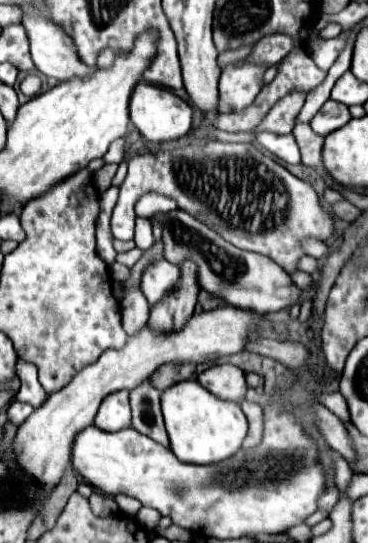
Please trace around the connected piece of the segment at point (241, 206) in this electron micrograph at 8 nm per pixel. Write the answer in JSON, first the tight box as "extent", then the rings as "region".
{"extent":[112,144,334,272],"region":[[[190,144],[186,148],[180,148],[180,154],[174,152],[156,152],[156,154],[144,154],[136,156],[128,162],[128,174],[124,184],[120,184],[120,196],[112,214],[112,234],[118,240],[132,240],[134,236],[134,204],[144,192],[160,192],[178,202],[180,210],[190,212],[210,228],[214,228],[224,240],[234,244],[242,250],[252,250],[258,254],[264,254],[272,258],[276,264],[280,264],[286,272],[296,270],[298,258],[302,258],[300,242],[304,238],[318,238],[326,240],[334,230],[334,220],[328,212],[322,210],[318,202],[318,194],[308,182],[302,182],[300,178],[292,176],[284,166],[274,162],[272,158],[264,156],[258,148],[252,144]]]}

